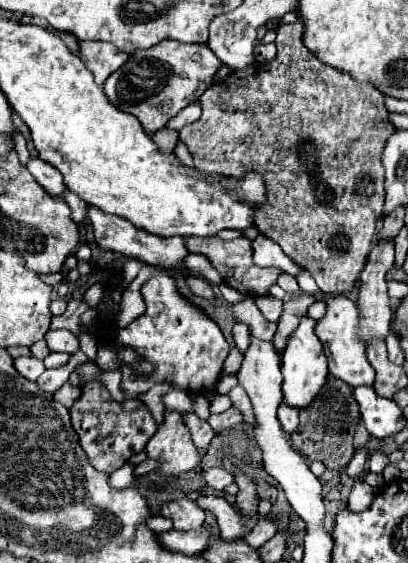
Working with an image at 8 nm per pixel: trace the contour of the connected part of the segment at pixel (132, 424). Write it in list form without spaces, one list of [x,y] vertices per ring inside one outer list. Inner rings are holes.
[[[97,380],[81,386],[81,396],[69,408],[69,412],[71,412],[71,424],[79,436],[79,444],[87,452],[91,466],[95,466],[95,470],[105,474],[115,472],[115,468],[121,468],[133,454],[141,452],[147,440],[157,432],[157,422],[153,420],[147,406],[141,406],[141,410],[133,412],[123,410],[123,406],[115,402],[109,390]]]

